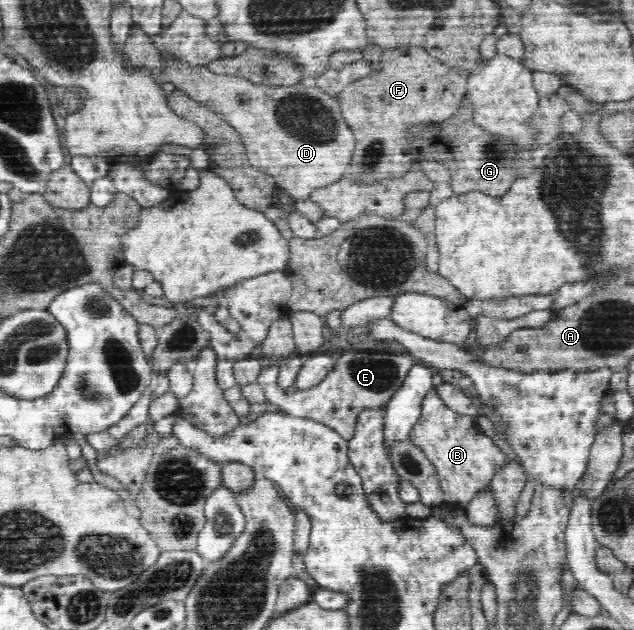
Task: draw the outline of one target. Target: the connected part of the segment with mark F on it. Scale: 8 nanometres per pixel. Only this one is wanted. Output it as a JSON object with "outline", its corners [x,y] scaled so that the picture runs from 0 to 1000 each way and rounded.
{"outline":[[[580,67],[571,87],[587,111],[574,125],[552,132],[528,157],[563,224],[547,281],[588,292],[650,268],[645,202],[656,195],[692,194],[716,183],[737,154],[738,113],[694,98],[666,75],[637,71],[603,78]]]}

